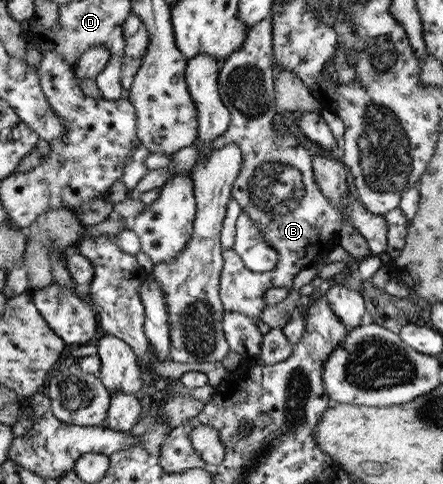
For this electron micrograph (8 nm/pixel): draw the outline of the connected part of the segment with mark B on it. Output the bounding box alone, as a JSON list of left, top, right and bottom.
[212,17,388,320]

